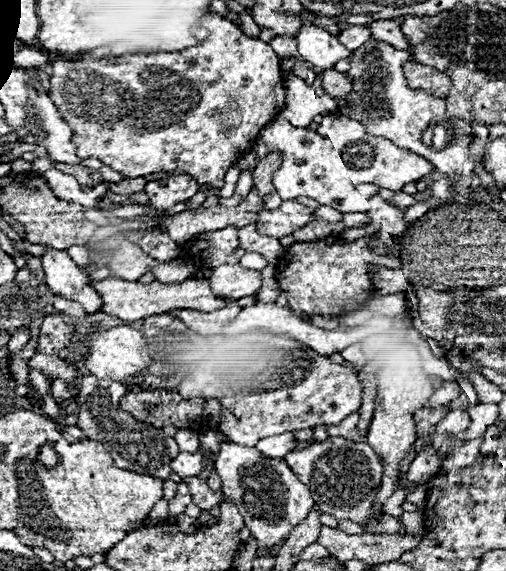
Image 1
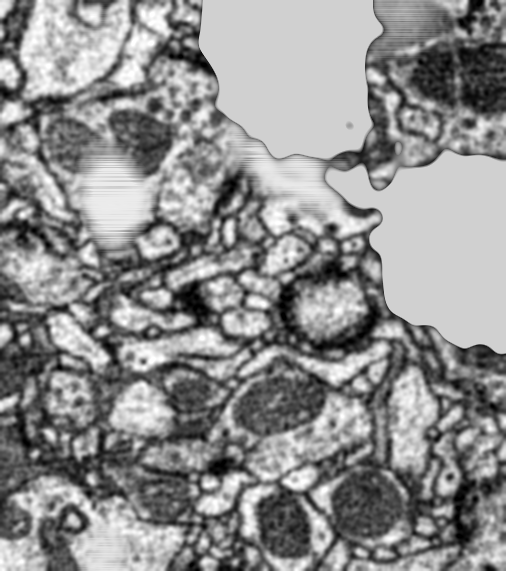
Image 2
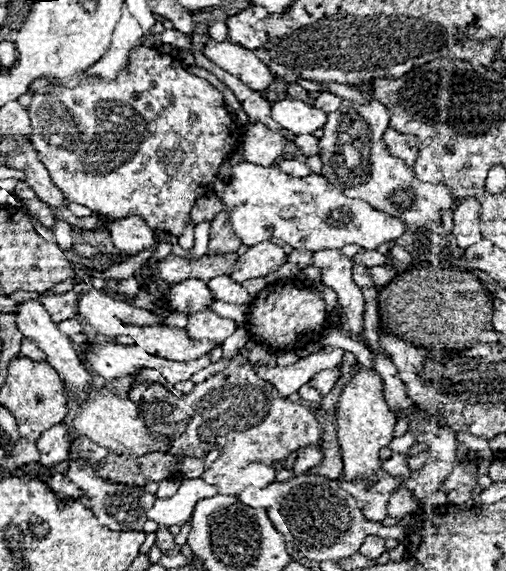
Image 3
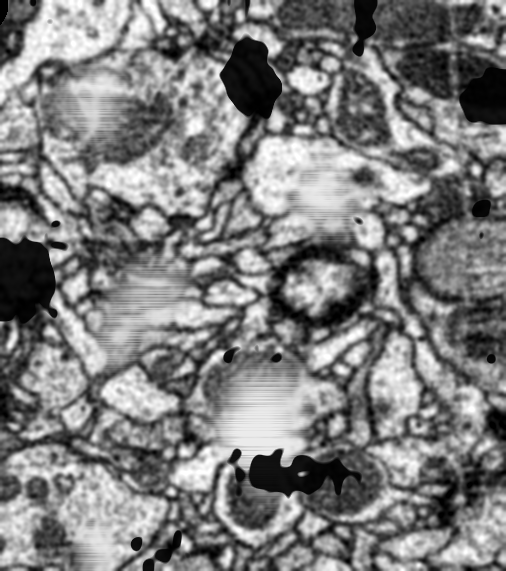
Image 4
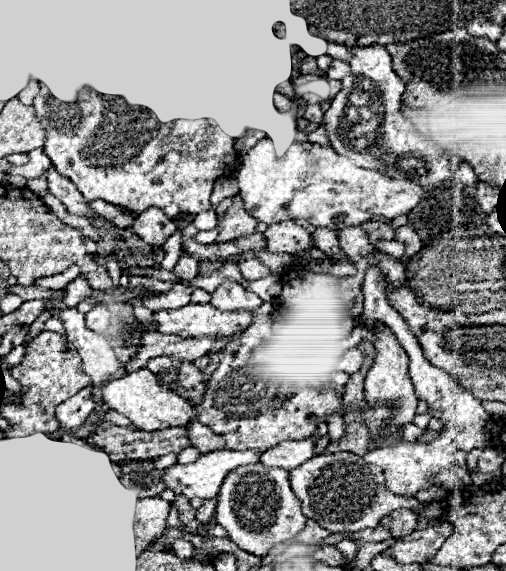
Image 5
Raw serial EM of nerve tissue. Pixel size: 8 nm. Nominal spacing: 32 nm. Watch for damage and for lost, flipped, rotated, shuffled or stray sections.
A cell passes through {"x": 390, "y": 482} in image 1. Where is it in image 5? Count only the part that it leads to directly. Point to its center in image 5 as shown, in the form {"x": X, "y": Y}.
{"x": 388, "y": 382}

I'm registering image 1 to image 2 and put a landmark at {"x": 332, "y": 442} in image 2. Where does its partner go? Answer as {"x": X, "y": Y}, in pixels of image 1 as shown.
{"x": 315, "y": 411}

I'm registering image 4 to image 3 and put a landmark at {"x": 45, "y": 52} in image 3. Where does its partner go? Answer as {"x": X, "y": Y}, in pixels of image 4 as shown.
{"x": 49, "y": 40}

